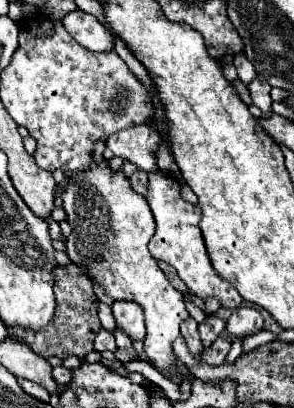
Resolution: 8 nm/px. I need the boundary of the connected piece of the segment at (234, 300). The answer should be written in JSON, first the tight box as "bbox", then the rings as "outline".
{"bbox":[146,172,242,310],"outline":[[[150,172],[148,174],[148,194],[146,200],[150,204],[150,210],[156,220],[156,232],[148,242],[148,250],[154,260],[164,260],[170,266],[176,268],[178,276],[186,282],[188,290],[194,292],[198,298],[218,298],[222,306],[236,310],[242,304],[240,292],[226,280],[222,280],[216,270],[212,268],[212,262],[208,258],[202,232],[198,228],[198,220],[202,218],[202,212],[198,206],[192,206],[190,202],[182,200],[180,196],[180,184],[162,172]]]}

